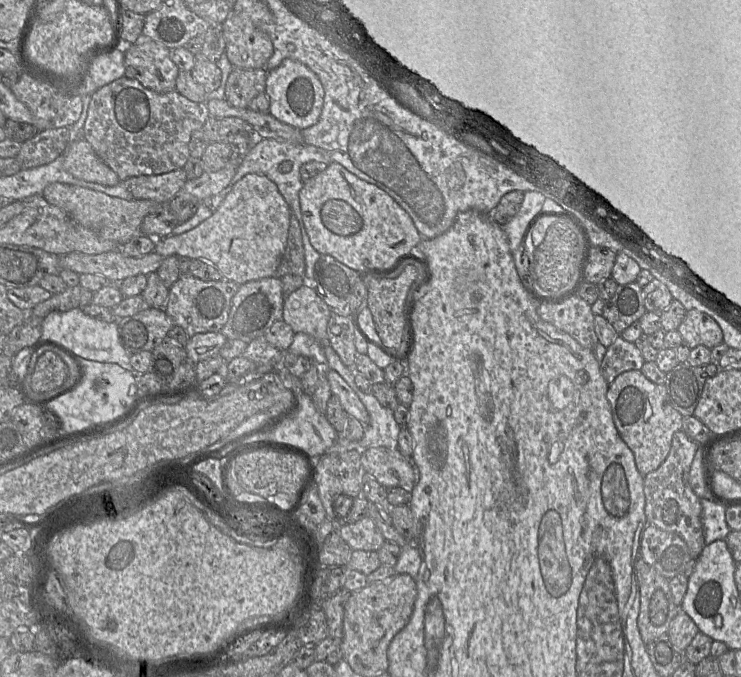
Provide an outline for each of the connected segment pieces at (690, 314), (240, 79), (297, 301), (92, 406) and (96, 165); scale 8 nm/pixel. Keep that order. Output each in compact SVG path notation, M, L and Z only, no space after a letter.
M695 310L686 312L677 331L683 343L690 349L697 346L712 349L724 342L723 332L717 322L710 316Z
M233 68L226 82L227 102L236 108L248 108L257 95L265 92L267 72L266 68Z
M303 285L284 301L282 319L294 333L306 333L320 344L328 343L327 325L332 314L331 309L311 285Z
M74 357L80 365L80 380L63 395L52 398L43 412L57 416L62 424L59 436L70 437L94 430L119 419L126 414L140 397L137 389L137 375L115 363L96 362Z
M75 140L64 152L63 167L72 176L104 186L115 186L120 182L118 175L98 157L86 140Z

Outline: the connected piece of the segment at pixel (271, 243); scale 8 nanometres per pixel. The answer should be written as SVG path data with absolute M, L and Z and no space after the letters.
M247 174L241 178L212 215L193 229L178 235L155 239L155 252L168 257L176 255L189 259L202 259L213 265L223 278L240 285L249 281L275 276L288 240L291 209L277 185L264 175Z

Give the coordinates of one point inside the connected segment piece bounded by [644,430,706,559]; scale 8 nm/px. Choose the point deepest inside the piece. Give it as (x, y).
(670, 504)

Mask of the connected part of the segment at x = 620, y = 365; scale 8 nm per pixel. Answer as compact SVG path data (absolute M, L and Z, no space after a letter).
M618 335L607 347L600 369L603 377L610 384L623 372L641 370L644 363L639 343L628 342Z

